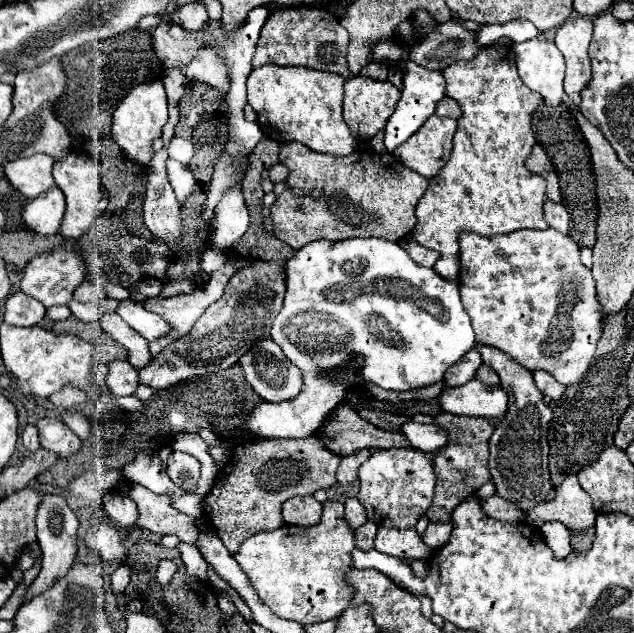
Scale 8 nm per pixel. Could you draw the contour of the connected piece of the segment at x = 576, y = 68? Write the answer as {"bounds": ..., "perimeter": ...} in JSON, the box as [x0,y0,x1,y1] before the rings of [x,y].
{"bounds":[556,17,592,105],"perimeter":[[[568,17],[556,31],[556,47],[566,59],[564,91],[574,105],[580,105],[582,89],[592,79],[588,45],[592,39],[592,21],[586,17]]]}

